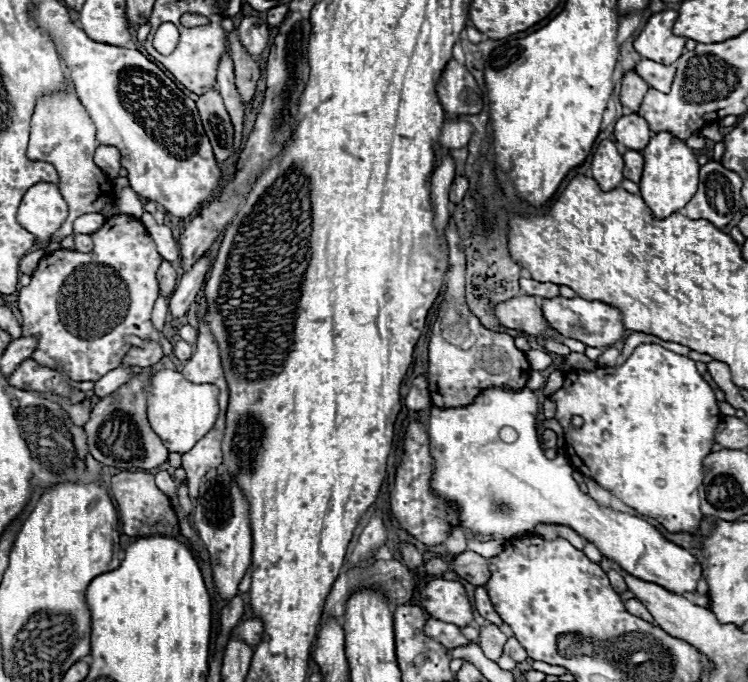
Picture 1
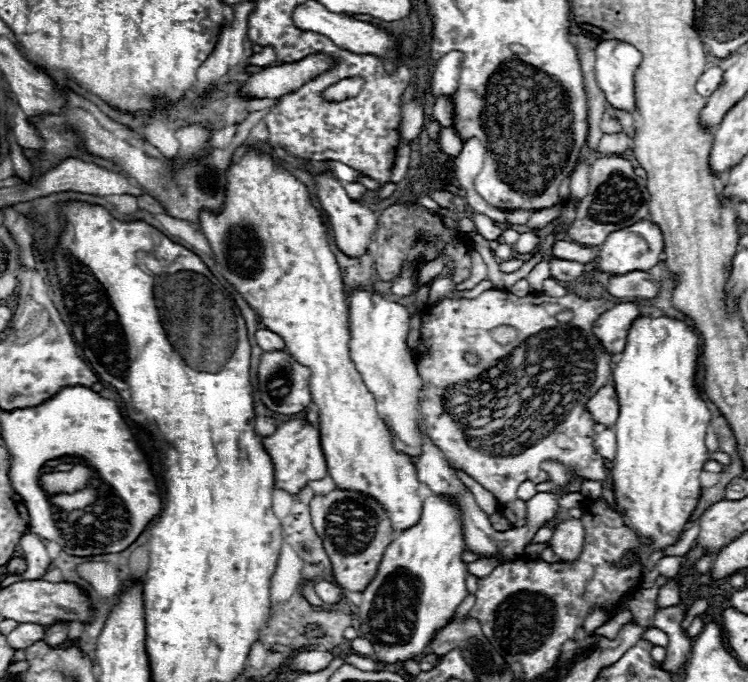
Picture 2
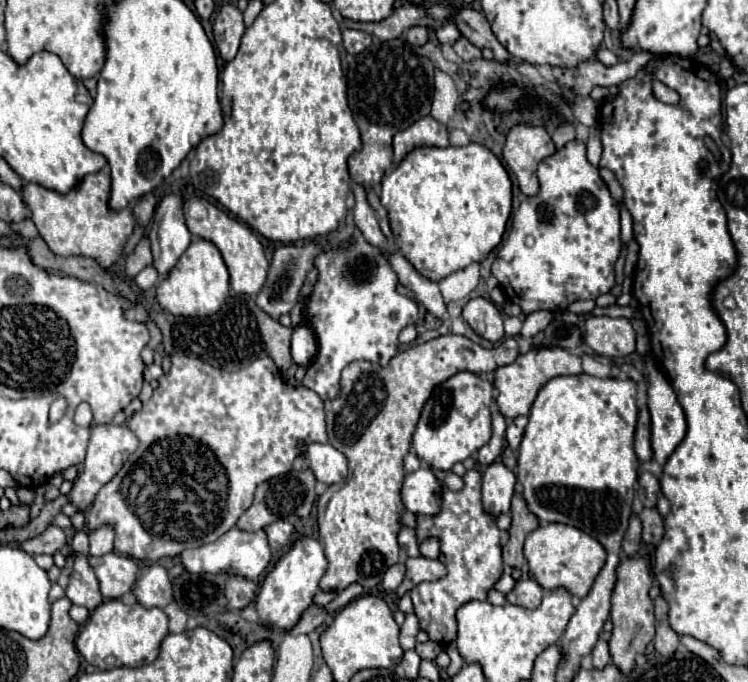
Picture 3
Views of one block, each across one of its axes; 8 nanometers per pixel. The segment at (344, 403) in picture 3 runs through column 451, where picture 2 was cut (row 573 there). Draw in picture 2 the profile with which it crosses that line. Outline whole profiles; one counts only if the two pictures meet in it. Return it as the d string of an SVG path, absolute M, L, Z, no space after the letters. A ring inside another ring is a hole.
M334 488L332 492L316 494L310 500L310 518L332 562L334 578L338 586L350 592L364 592L378 572L386 546L396 536L396 532L392 530L388 512L382 508L378 500L370 496L364 496L352 490Z

